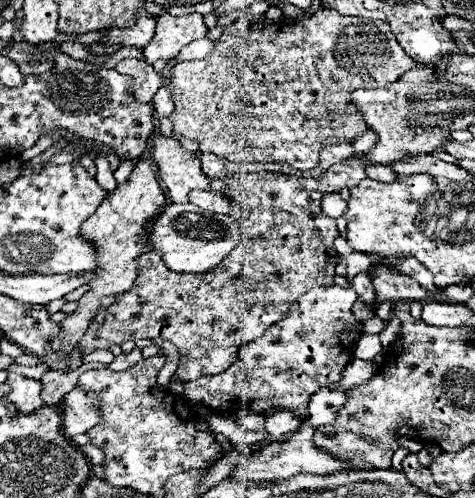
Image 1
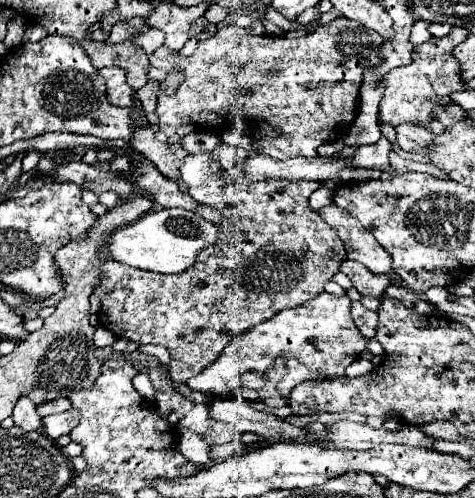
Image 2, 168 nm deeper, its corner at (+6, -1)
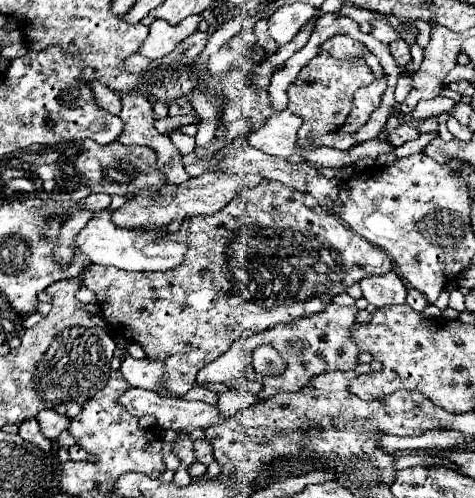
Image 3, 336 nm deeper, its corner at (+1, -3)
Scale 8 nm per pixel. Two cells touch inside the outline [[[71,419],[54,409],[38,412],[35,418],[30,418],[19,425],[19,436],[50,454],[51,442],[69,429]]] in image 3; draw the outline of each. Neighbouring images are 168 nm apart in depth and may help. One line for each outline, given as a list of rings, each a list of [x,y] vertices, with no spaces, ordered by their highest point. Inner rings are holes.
[[[45,409],[35,415],[36,422],[39,423],[41,435],[50,441],[69,429],[71,419],[63,414],[56,412],[54,409]]]
[[[30,418],[30,420],[21,423],[18,432],[21,438],[24,438],[27,442],[31,442],[31,444],[37,446],[37,448],[40,448],[42,452],[50,454],[52,441],[41,435],[39,423],[36,422],[35,418]]]

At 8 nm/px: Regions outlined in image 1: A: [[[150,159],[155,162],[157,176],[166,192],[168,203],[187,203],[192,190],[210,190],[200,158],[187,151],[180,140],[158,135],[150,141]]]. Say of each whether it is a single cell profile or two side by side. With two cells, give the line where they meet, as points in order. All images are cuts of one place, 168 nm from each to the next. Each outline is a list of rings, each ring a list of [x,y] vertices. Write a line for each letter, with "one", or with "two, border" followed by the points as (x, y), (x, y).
A: one

